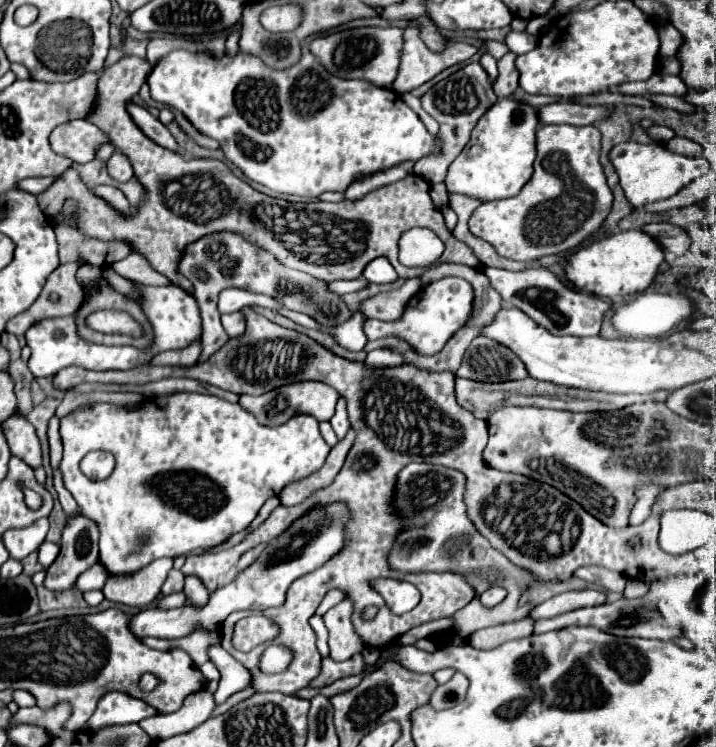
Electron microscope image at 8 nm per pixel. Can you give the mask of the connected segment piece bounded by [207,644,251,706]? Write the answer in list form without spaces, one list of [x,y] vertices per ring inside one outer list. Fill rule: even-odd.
[[[211,644],[207,648],[207,656],[217,666],[217,670],[221,672],[217,692],[213,694],[215,706],[223,704],[231,694],[251,686],[251,676],[247,672],[247,668],[241,662],[237,662],[229,652],[225,652],[221,644]]]

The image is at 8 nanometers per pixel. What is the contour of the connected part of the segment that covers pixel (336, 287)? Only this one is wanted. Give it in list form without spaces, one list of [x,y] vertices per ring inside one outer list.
[[[357,278],[355,280],[337,280],[329,283],[327,290],[333,292],[333,294],[344,295],[345,292],[355,292],[355,290],[363,288],[365,284],[367,284],[365,278]]]

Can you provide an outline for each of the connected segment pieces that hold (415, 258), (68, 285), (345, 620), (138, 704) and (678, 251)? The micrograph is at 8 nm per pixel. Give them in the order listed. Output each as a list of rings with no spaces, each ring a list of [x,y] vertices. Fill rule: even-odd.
[[[413,228],[413,230],[401,234],[399,262],[407,267],[430,266],[443,252],[443,242],[428,228]]]
[[[59,264],[47,278],[41,294],[37,296],[35,304],[27,308],[25,312],[13,316],[6,325],[5,332],[20,336],[21,346],[26,346],[23,332],[41,318],[53,318],[53,316],[65,316],[73,314],[81,302],[83,302],[83,288],[79,286],[75,272],[77,264]]]
[[[349,598],[341,600],[337,606],[327,610],[327,614],[323,614],[325,626],[329,630],[329,648],[333,660],[347,660],[355,652],[363,652],[363,648],[367,646],[357,636],[351,622],[351,614],[353,614],[353,602]]]
[[[107,692],[99,704],[89,722],[85,724],[85,730],[97,730],[101,726],[109,724],[125,724],[125,722],[141,722],[143,718],[159,714],[153,706],[149,706],[143,700],[137,700],[129,694],[121,692]]]
[[[661,222],[661,224],[645,224],[641,228],[645,234],[649,234],[651,238],[655,238],[661,248],[671,254],[671,256],[683,256],[685,248],[689,246],[689,236],[685,230],[681,230],[679,226],[673,226],[669,222]]]

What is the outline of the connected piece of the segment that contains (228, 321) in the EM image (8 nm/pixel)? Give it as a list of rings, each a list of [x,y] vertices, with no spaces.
[[[233,312],[233,314],[223,314],[221,316],[221,322],[223,322],[223,328],[227,332],[229,338],[239,338],[243,336],[245,332],[245,322],[243,322],[243,316],[239,312]]]

